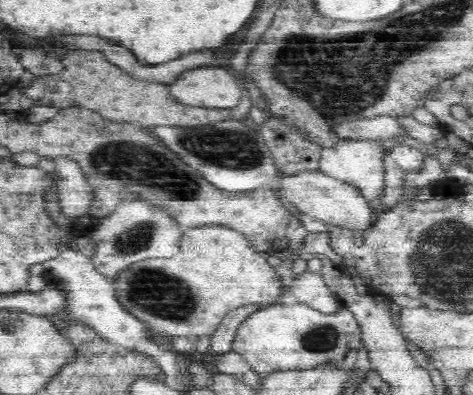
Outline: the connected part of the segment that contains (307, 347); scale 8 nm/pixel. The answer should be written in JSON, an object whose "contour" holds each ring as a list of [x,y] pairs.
{"contour":[[[298,301],[291,305],[273,304],[255,311],[239,325],[232,349],[242,353],[252,369],[263,378],[270,370],[277,369],[300,370],[319,366],[352,369],[357,361],[360,339],[360,325],[343,305],[337,312],[323,313]]]}

